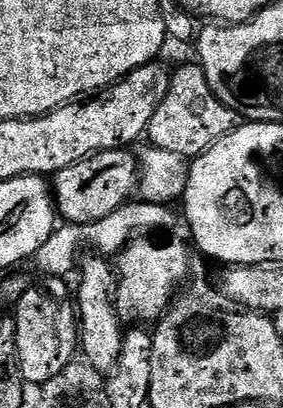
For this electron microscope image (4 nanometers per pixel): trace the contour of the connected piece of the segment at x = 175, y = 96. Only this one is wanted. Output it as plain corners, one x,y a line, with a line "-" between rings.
191,62
184,68
174,69
169,94
157,106
145,136
154,147
181,154
185,158
194,158
229,135
240,123
239,113
220,102
217,94
213,94
203,69
198,63

